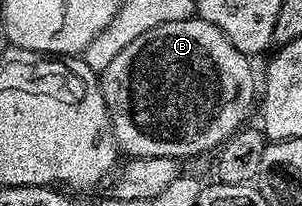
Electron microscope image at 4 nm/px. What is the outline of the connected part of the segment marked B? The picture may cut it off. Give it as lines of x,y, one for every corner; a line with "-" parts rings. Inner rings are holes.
192,16
151,28
132,40
100,71
99,85
109,109
113,139
126,155
135,158
163,156
186,160
192,154
212,151
242,129
249,109
254,109
259,82
253,79
250,55
239,52
215,24

